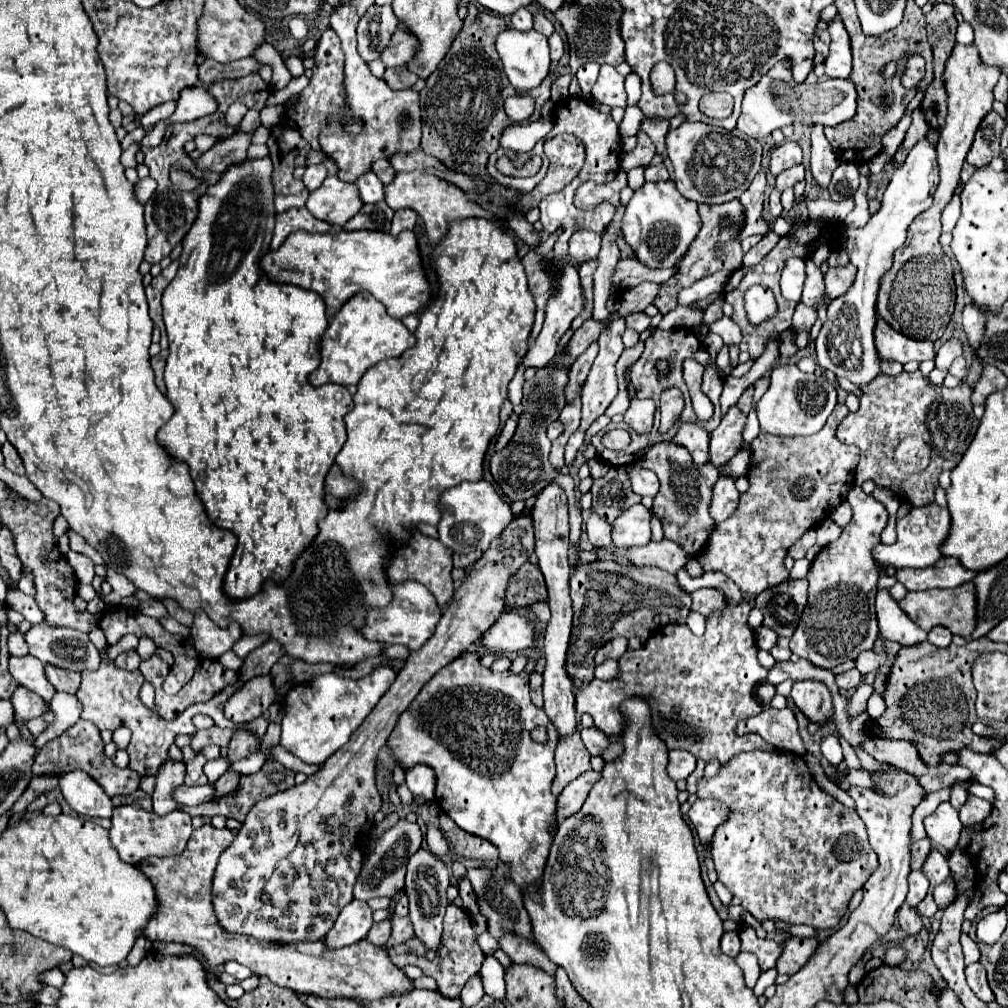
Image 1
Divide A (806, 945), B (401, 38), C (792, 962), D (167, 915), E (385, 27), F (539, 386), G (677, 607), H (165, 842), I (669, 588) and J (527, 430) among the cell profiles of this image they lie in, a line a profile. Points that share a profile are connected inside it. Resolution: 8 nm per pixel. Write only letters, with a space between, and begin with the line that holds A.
A C
B
D
E
F J
G I
H

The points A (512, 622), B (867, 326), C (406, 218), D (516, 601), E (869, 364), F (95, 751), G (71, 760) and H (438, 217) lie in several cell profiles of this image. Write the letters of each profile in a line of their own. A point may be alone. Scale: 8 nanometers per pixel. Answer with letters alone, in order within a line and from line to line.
A
B E
C
D
F G
H

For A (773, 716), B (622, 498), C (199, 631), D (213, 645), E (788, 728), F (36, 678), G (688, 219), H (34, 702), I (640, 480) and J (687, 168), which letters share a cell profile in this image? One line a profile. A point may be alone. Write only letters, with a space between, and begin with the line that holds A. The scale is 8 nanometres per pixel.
A E
B
C D
F
G
H
I
J

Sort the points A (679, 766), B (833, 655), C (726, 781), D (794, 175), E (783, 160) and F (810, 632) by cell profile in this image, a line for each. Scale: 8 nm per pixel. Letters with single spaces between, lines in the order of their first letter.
A
B F
C
D
E

